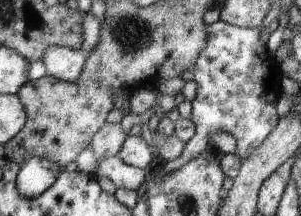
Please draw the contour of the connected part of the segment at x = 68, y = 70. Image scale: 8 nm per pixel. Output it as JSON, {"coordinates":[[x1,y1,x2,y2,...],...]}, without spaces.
{"coordinates":[[52,46,46,50,42,62,46,74,58,80,74,82,82,72,88,53,82,49]]}

